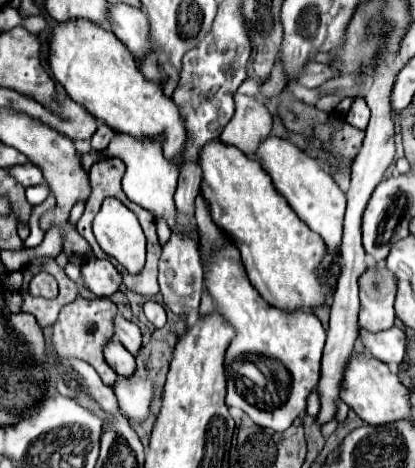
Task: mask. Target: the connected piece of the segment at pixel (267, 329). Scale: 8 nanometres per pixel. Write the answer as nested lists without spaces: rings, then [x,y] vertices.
[[[225,237],[225,243],[221,245],[221,251],[217,251],[217,255],[213,255],[213,259],[209,259],[209,267],[205,265],[203,273],[205,273],[203,275],[205,287],[207,287],[209,295],[213,297],[213,301],[217,303],[215,309],[235,329],[235,337],[231,339],[227,353],[225,353],[225,363],[231,363],[239,355],[267,355],[267,357],[281,361],[287,367],[287,371],[291,373],[291,381],[293,381],[289,399],[285,403],[287,407],[281,407],[281,411],[279,409],[261,411],[261,409],[249,405],[235,391],[233,379],[227,379],[227,407],[243,409],[259,427],[273,429],[273,431],[285,431],[305,411],[307,395],[313,391],[313,387],[317,387],[317,381],[319,381],[321,353],[323,353],[323,345],[325,345],[325,329],[323,329],[321,321],[311,311],[309,313],[305,313],[305,311],[289,313],[289,311],[271,307],[259,295],[259,291],[255,291],[255,287],[249,283],[245,267],[239,257],[239,251],[237,251],[235,243],[227,237]]]

